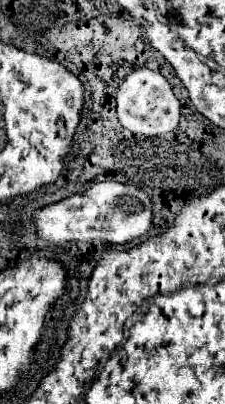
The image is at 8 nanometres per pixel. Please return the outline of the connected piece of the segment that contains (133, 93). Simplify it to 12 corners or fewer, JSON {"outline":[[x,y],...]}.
{"outline":[[134,69],[116,91],[124,129],[158,137],[180,103],[158,71]]}

